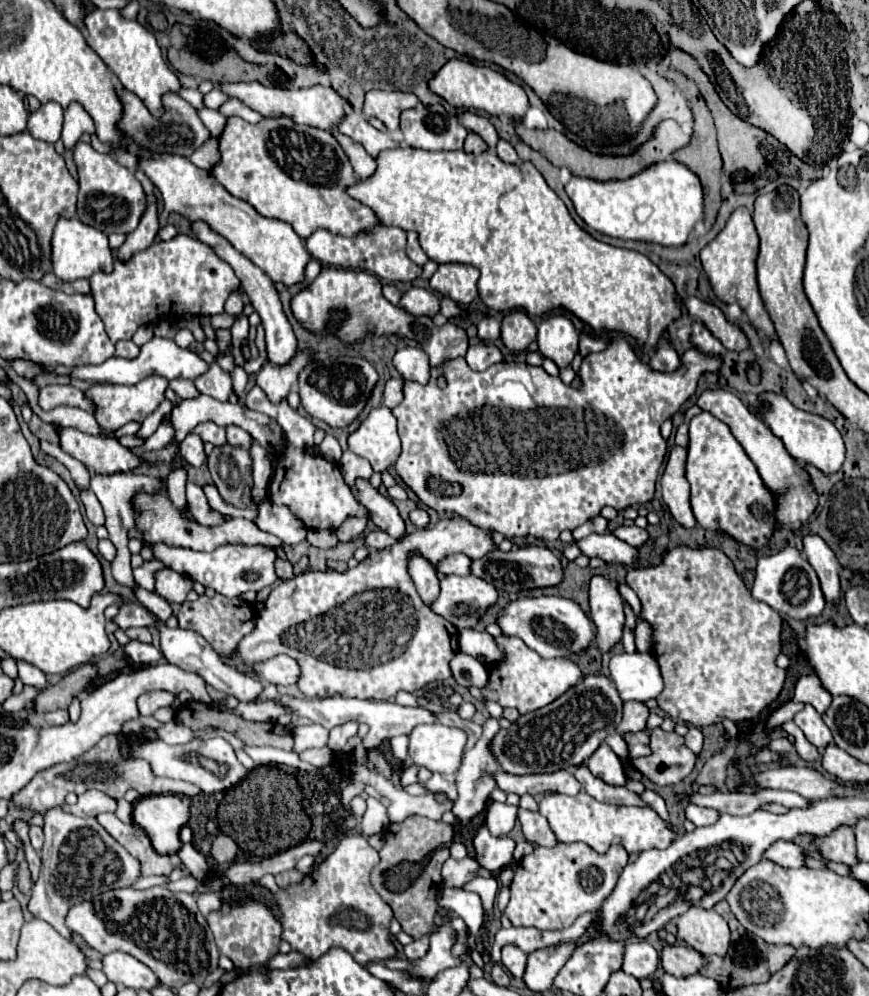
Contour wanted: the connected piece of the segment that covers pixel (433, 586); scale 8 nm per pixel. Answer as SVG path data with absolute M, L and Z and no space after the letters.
M414 555L410 559L410 565L408 565L408 571L414 579L414 585L422 597L422 601L430 607L434 603L434 599L438 597L438 591L440 591L440 585L438 585L438 577L436 577L436 569L422 557Z

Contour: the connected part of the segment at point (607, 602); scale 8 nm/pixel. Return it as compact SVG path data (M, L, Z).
M592 575L590 579L590 617L596 625L598 649L610 651L622 637L624 629L624 609L618 589L602 575Z

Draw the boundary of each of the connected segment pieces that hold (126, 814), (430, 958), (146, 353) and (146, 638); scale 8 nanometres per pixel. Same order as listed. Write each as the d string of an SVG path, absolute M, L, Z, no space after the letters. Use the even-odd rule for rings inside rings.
M118 799L118 811L116 811L118 819L124 823L132 823L132 803L128 803L126 799Z
M444 923L444 927L440 931L430 935L430 951L428 951L428 955L424 959L420 959L420 961L414 961L410 973L412 975L422 975L422 977L434 977L436 973L444 969L459 965L462 961L468 961L472 965L470 967L470 978L480 979L483 977L483 970L478 969L472 963L470 955L452 957L450 947L452 947L452 931L450 931L450 923Z
M154 337L152 341L142 345L142 351L136 359L112 357L112 359L106 359L102 365L82 365L82 367L74 367L74 369L58 367L56 375L70 375L70 377L76 377L76 379L106 381L106 383L118 383L118 385L136 385L144 377L150 377L150 375L160 375L160 377L166 377L166 379L180 379L180 377L182 379L196 379L196 377L204 375L208 369L210 369L210 365L200 355L196 355L194 351L178 347L172 339Z
M132 627L132 629L126 629L126 635L130 639L136 639L136 641L142 641L142 643L152 643L152 635L148 631L148 627Z

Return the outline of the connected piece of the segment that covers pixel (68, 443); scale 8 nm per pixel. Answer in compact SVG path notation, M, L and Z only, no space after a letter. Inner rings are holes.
M62 427L60 433L60 447L74 459L82 461L86 469L94 475L114 475L138 469L144 461L134 451L122 447L118 439L104 439L96 435L82 433L72 427Z

